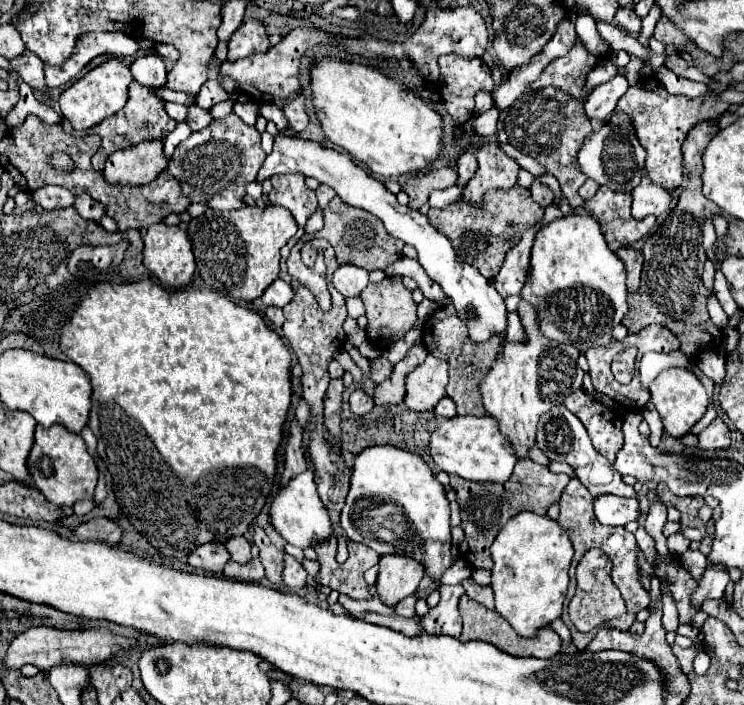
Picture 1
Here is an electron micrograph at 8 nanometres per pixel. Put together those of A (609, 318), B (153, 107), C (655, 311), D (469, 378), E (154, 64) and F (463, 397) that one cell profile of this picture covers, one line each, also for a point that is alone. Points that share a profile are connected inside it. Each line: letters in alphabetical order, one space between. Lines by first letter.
A
B
C
D F
E

